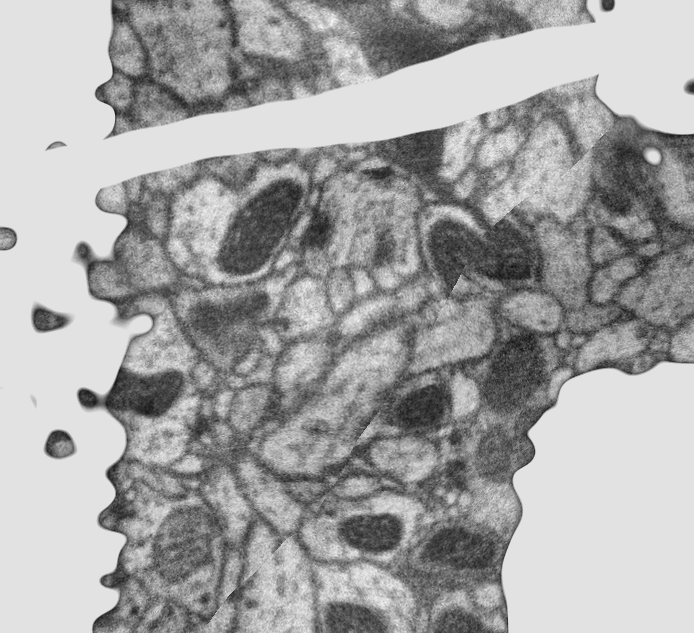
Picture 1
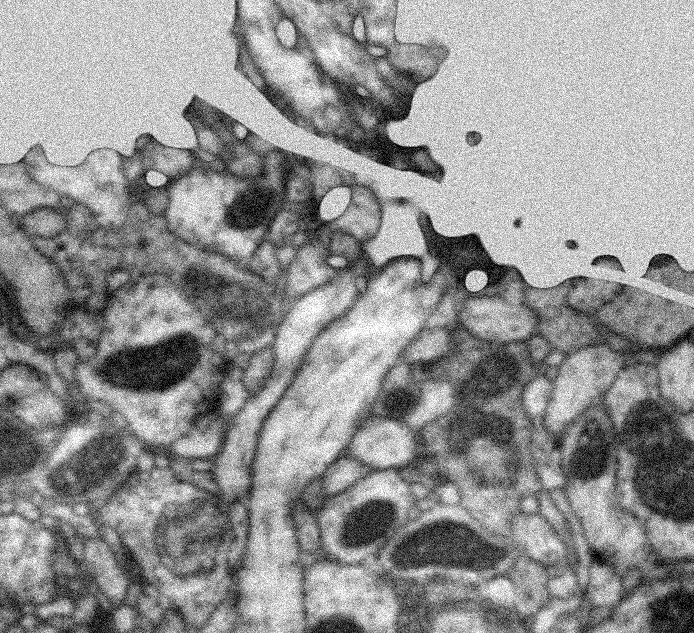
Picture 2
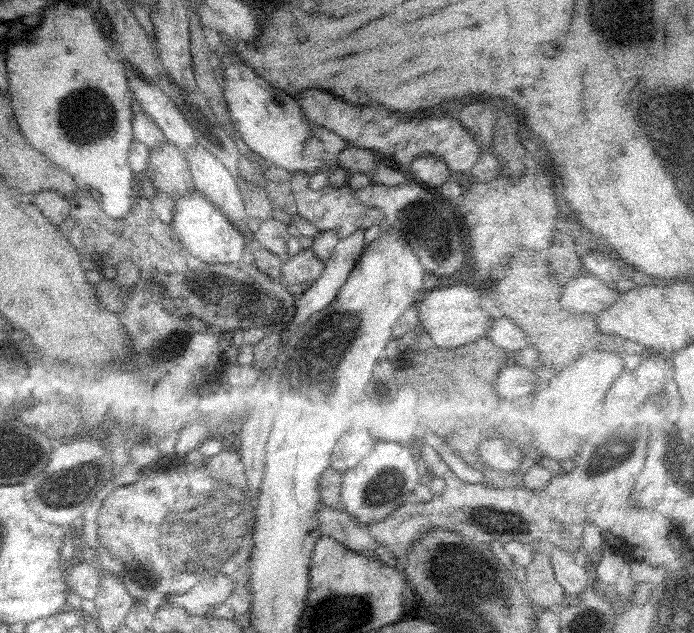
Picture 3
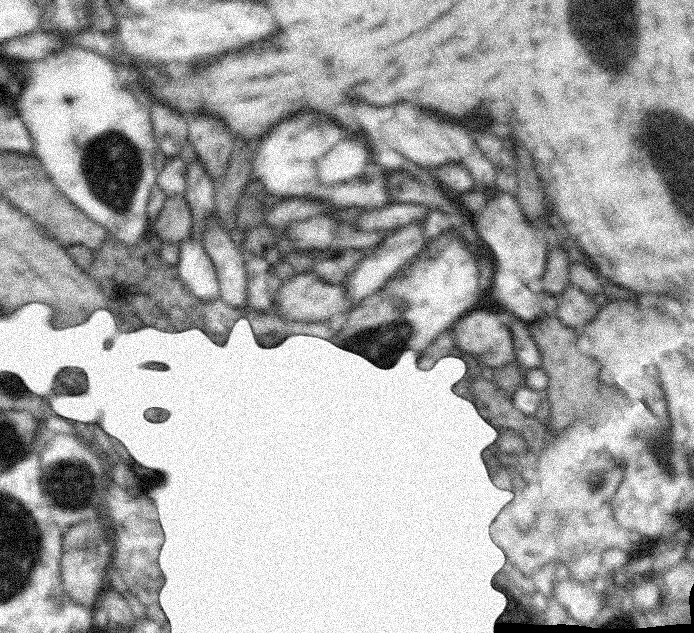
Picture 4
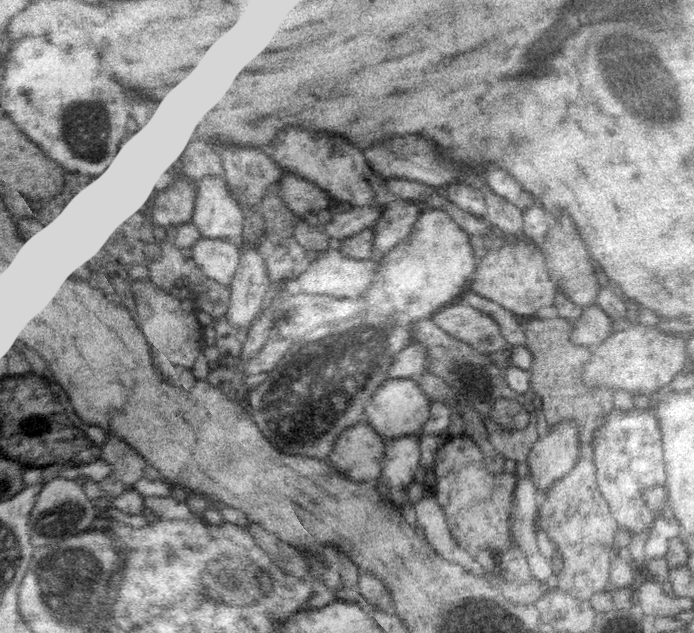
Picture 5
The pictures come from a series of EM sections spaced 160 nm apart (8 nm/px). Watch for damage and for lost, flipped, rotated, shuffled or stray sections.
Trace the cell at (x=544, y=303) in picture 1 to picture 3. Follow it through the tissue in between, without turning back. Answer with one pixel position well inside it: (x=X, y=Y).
(x=451, y=312)

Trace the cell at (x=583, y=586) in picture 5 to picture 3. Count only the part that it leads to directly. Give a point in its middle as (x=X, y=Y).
(x=477, y=512)

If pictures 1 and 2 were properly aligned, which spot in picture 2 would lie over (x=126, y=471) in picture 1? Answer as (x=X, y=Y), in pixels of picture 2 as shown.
(x=140, y=445)

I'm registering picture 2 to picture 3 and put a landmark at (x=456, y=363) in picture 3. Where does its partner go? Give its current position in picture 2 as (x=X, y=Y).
(x=479, y=374)

